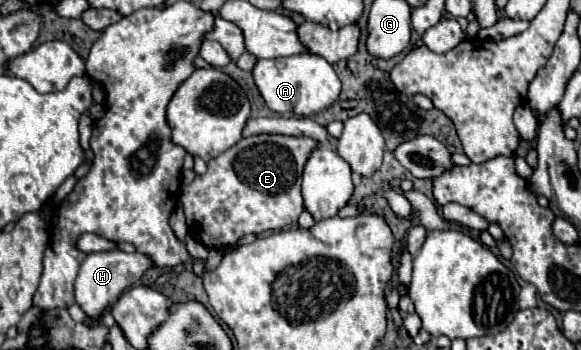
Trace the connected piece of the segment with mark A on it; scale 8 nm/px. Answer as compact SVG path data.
M303 53L299 57L277 57L273 61L259 59L253 69L253 77L267 107L281 115L313 115L327 109L341 93L341 81L333 65L311 53Z

